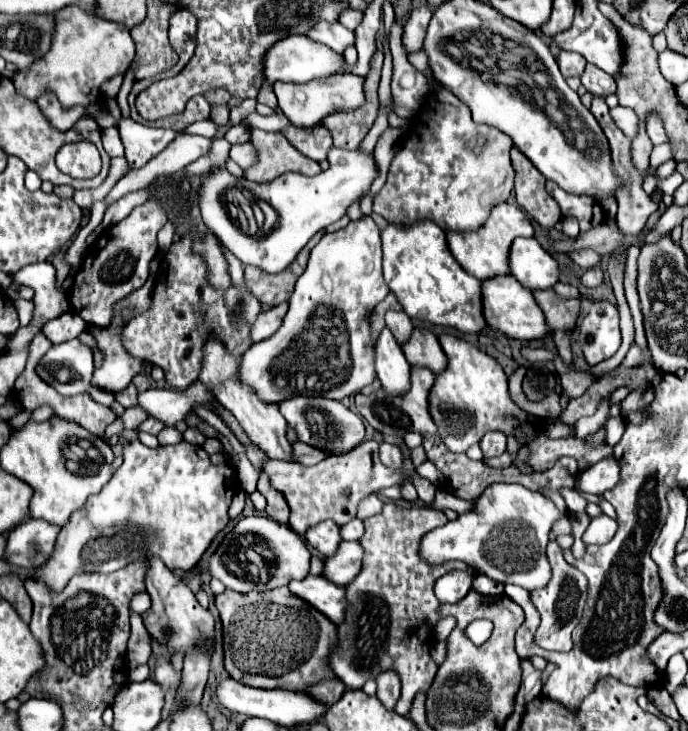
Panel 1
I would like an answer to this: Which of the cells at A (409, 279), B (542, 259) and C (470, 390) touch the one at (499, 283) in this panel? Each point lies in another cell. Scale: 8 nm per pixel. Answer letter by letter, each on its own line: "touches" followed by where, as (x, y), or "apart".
A: touches (481, 306)
B: touches (519, 281)
C: apart

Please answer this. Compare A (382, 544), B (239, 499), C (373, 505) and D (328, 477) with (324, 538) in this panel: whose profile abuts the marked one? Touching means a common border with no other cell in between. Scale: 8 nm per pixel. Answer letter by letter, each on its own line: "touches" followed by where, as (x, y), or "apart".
A: apart
B: apart
C: apart
D: touches (319, 522)

